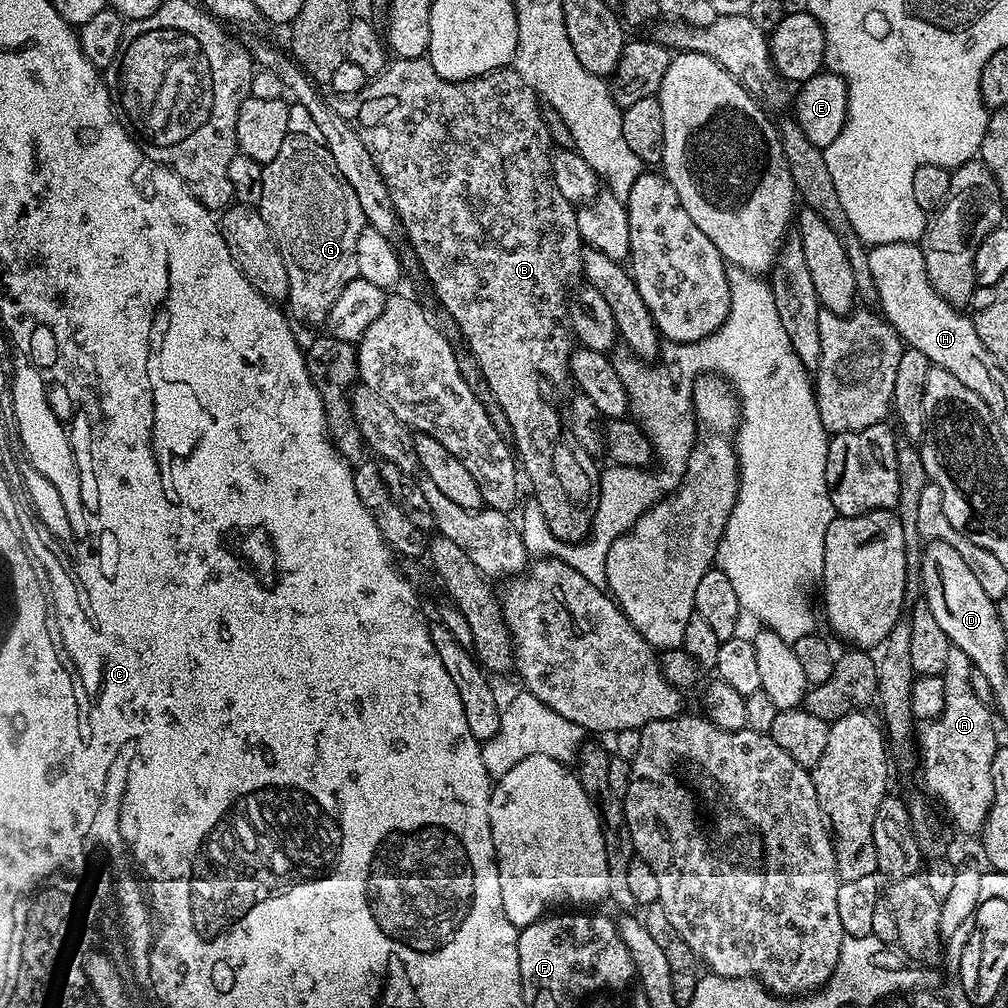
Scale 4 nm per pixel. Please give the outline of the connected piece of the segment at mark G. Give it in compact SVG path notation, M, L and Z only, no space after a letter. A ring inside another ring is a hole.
M290 134L286 142L282 142L282 150L278 150L274 162L264 165L258 211L266 226L270 226L272 237L282 254L282 262L286 262L286 274L290 278L286 308L291 319L301 320L304 324L323 325L334 302L338 302L338 294L342 294L345 286L360 275L356 247L358 234L366 227L366 221L362 206L358 206L358 194L350 190L338 166L334 166L334 158L330 158L321 141Z

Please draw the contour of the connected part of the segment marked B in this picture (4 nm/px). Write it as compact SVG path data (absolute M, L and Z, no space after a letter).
M399 58L393 59L385 68L381 76L375 77L365 88L358 94L353 96L341 96L335 101L338 114L342 114L342 118L346 118L346 122L353 130L358 134L358 138L362 138L362 142L366 146L366 150L370 150L370 154L374 158L374 162L378 166L378 170L382 174L382 178L386 182L386 186L390 190L390 198L394 202L394 210L398 214L400 219L400 227L403 235L408 235L408 240L412 243L412 248L416 251L416 256L420 259L420 264L424 267L424 276L432 283L432 288L436 291L436 296L440 299L440 304L446 311L452 315L454 323L460 327L460 332L464 335L464 340L468 343L468 348L472 351L471 359L474 361L477 368L480 370L480 379L483 387L489 388L492 391L492 396L496 399L495 407L498 411L504 415L506 422L508 423L508 432L510 433L511 443L514 445L515 455L518 457L519 467L528 475L528 484L532 487L532 492L536 495L536 504L540 507L540 512L544 515L544 520L548 523L548 528L557 537L555 538L560 542L580 542L585 539L592 531L592 516L596 512L596 497L598 495L598 489L600 486L600 472L598 467L596 468L596 460L590 453L586 453L581 450L577 450L574 447L572 440L567 432L564 431L564 422L562 419L562 401L565 399L568 384L570 388L570 373L568 371L568 357L572 355L574 351L574 340L570 335L569 325L566 323L566 317L568 315L568 304L566 303L566 297L569 295L570 287L568 283L571 282L575 276L579 277L582 272L582 241L579 234L578 222L576 221L577 209L566 198L562 198L561 192L558 190L558 186L554 186L554 174L552 173L552 154L554 151L554 141L552 134L549 132L549 121L544 116L545 109L542 107L541 101L538 99L538 94L533 90L526 82L522 82L522 78L517 74L515 68L509 66L507 68L500 68L497 72L488 72L485 76L475 76L473 80L447 80L442 78L438 74L438 70L434 70L434 66L427 58L421 58L419 60L402 60Z

